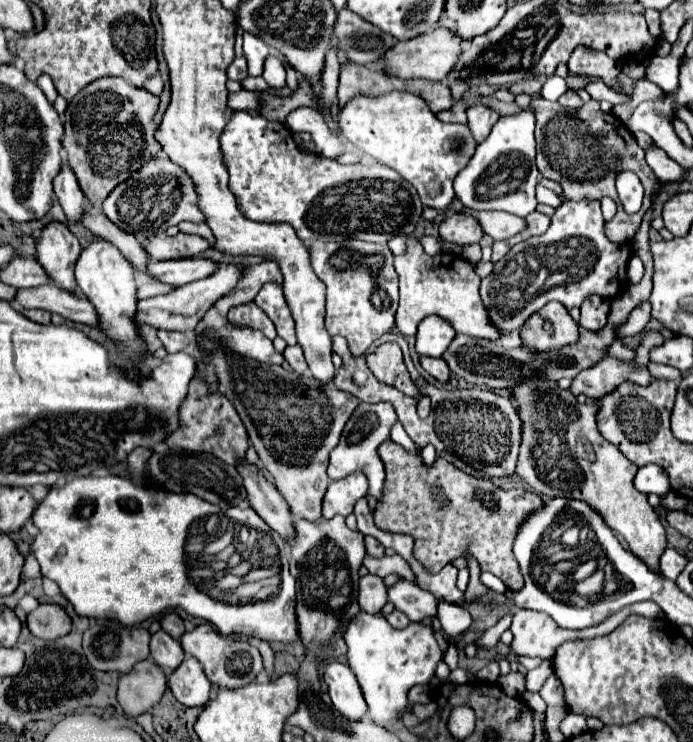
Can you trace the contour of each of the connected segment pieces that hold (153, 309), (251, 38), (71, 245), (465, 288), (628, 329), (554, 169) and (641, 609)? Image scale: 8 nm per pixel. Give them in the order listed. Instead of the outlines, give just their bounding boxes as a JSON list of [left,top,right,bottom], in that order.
[[135,263,241,331],[243,33,269,75],[37,221,81,291],[395,239,505,341],[615,301,651,337],[531,99,659,241],[511,601,661,659]]

